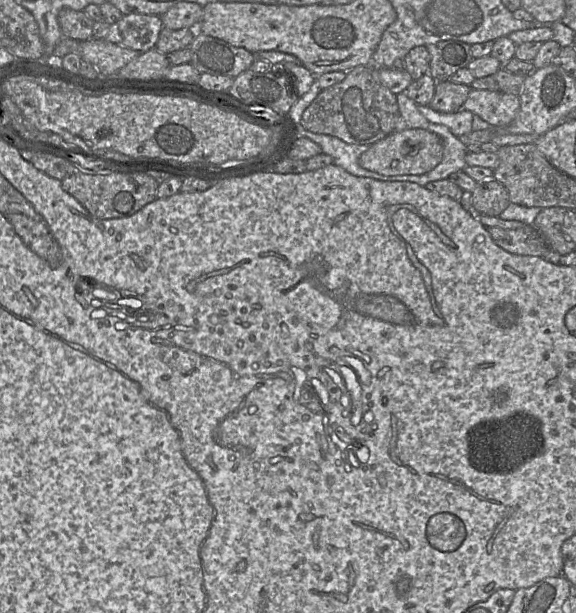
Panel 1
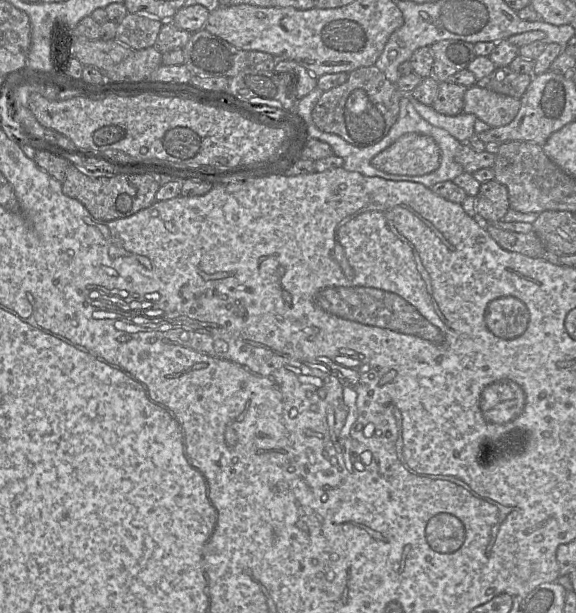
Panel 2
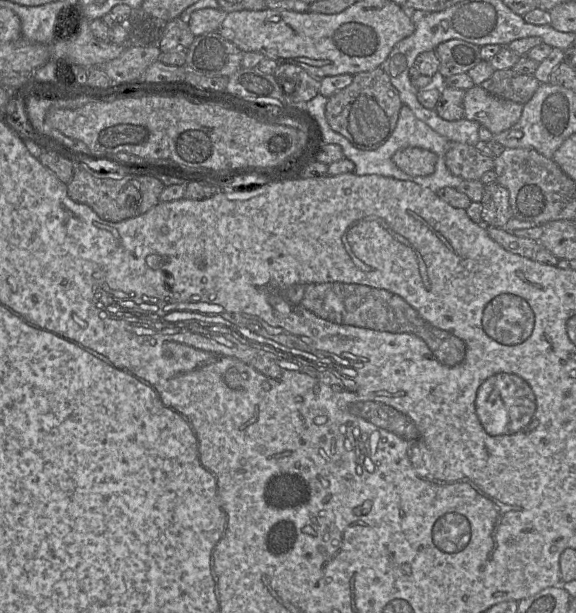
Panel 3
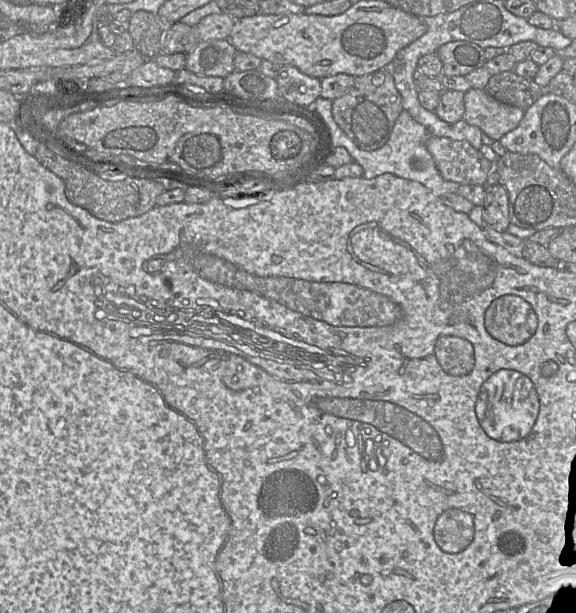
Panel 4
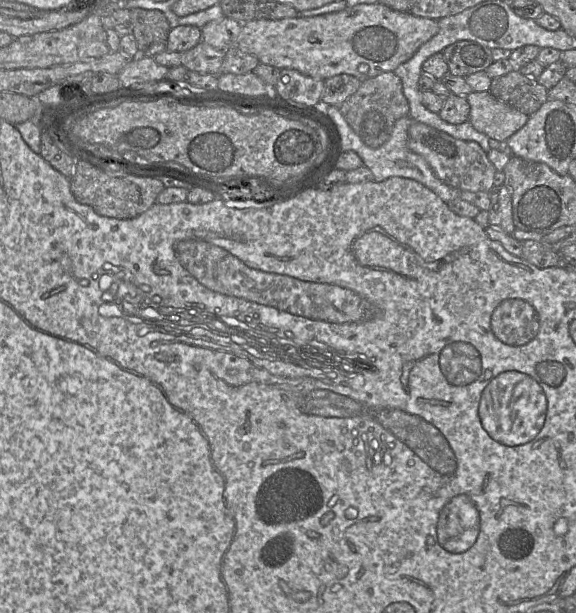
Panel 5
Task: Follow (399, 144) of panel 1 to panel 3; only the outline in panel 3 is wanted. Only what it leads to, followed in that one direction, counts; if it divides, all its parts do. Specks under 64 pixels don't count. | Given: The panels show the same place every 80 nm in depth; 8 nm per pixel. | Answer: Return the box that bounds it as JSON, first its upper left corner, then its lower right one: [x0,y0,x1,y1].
[392,147,437,176]

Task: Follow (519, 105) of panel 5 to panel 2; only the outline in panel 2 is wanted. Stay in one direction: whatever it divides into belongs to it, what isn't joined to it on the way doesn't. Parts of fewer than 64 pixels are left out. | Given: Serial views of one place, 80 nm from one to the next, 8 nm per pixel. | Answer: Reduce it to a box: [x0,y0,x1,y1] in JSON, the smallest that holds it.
[475,66,532,100]

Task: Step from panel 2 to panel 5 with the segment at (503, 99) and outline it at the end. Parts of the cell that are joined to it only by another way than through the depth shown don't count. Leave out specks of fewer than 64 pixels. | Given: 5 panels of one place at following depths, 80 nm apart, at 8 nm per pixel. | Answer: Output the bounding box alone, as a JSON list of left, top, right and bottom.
[466,91,529,142]

